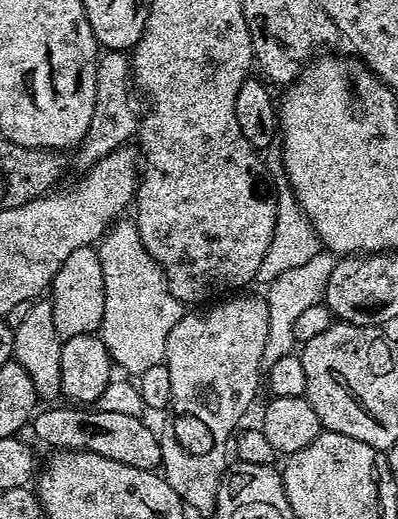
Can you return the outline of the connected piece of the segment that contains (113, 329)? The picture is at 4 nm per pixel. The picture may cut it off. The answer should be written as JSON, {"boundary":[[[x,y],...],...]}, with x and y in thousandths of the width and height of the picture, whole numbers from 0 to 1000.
{"boundary":[[[296,424],[276,439],[244,480],[264,547],[249,647],[286,705],[307,703],[332,723],[349,723],[369,707],[412,697],[422,645],[460,609],[460,590],[425,559],[415,524],[379,499],[369,476],[359,476],[342,432],[314,424]]]}

